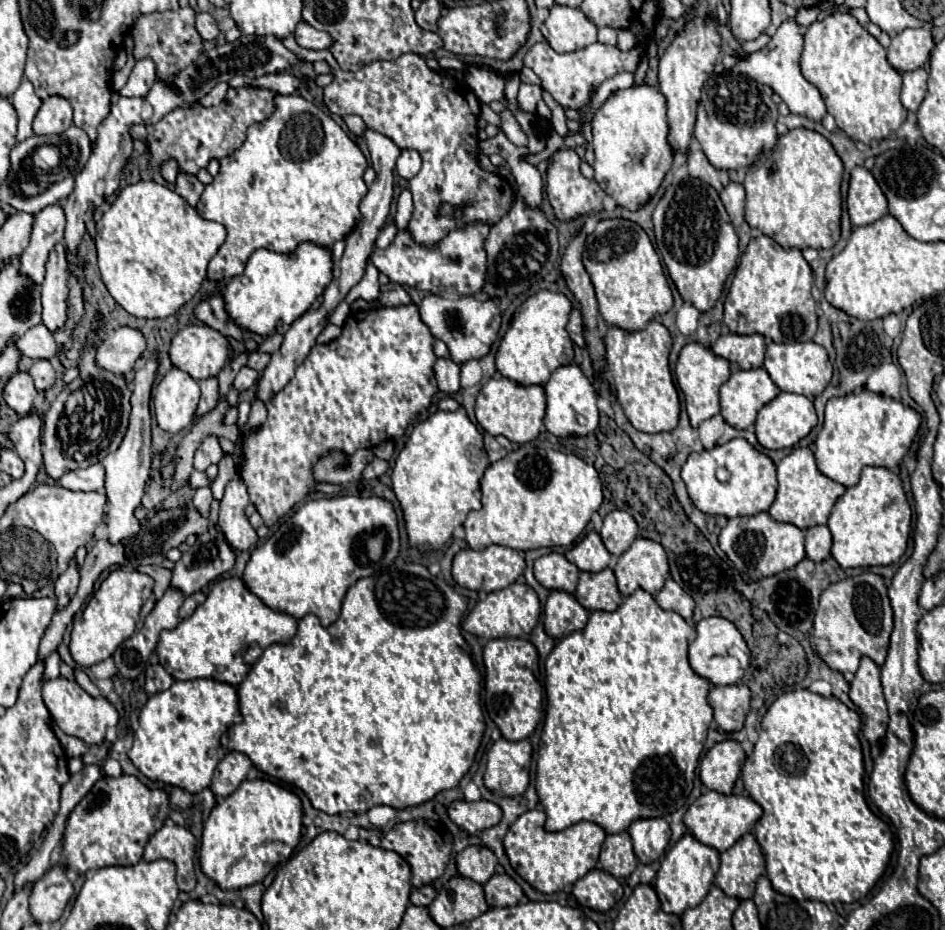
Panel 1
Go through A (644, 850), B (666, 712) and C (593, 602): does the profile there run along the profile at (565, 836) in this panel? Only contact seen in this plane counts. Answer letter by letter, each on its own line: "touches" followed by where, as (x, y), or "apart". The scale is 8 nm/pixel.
A: apart
B: touches (569, 826)
C: apart

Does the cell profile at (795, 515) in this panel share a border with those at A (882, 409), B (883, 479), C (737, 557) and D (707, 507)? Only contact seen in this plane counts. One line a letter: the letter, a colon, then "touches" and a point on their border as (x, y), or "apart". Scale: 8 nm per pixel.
A: touches (822, 472)
B: touches (834, 505)
C: touches (785, 522)
D: touches (777, 487)

